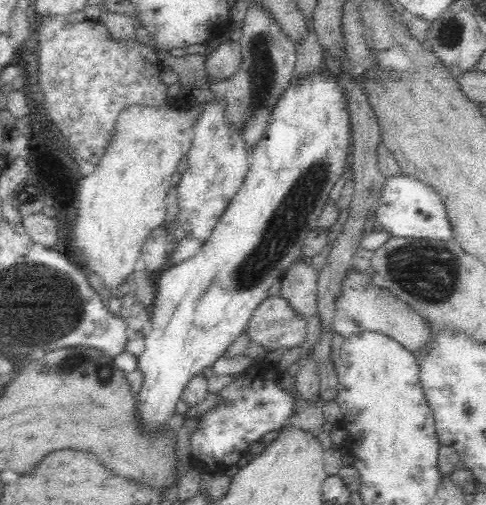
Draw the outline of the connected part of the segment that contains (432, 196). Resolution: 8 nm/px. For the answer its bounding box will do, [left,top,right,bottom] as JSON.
[375,175,455,241]

